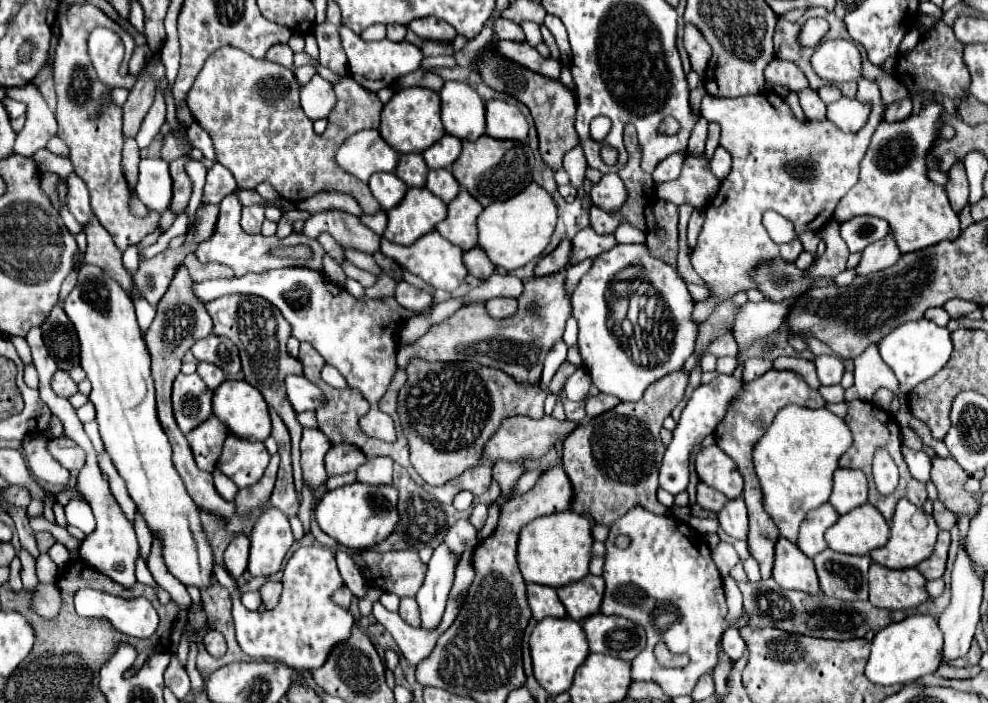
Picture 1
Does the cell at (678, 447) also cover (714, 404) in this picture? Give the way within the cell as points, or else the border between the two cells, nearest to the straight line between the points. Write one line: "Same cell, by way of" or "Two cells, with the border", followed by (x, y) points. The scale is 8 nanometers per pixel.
Same cell, by way of (686, 418)

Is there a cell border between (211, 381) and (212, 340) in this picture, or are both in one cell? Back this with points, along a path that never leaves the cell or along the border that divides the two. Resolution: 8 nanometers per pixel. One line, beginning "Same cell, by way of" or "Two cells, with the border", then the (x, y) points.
Two cells, with the border (198, 362), (205, 361), (206, 363), (217, 365), (228, 377)

